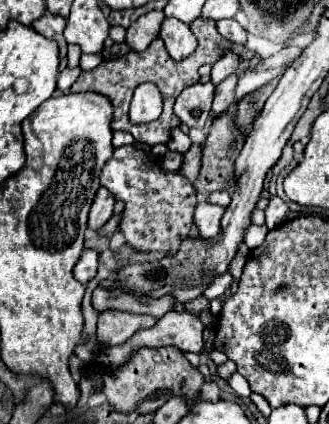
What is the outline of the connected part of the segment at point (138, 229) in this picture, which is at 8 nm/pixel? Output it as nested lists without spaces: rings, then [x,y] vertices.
[[[137,144],[115,148],[111,160],[103,166],[101,186],[105,186],[117,200],[125,202],[119,230],[133,248],[141,252],[175,252],[181,240],[187,238],[197,206],[195,188],[179,172],[165,174],[159,166],[159,158],[149,150],[143,150]]]

